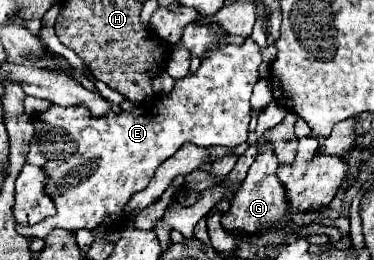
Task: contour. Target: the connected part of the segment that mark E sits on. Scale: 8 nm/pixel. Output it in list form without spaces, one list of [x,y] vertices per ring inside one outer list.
[[[247,37],[241,45],[229,45],[223,49],[213,49],[205,55],[205,61],[195,73],[189,73],[185,79],[177,81],[173,91],[167,97],[151,97],[135,107],[135,111],[114,113],[110,111],[103,117],[93,117],[87,107],[51,107],[45,113],[39,113],[35,121],[35,137],[27,155],[27,163],[41,167],[49,175],[45,187],[47,195],[57,207],[57,215],[45,219],[33,226],[16,225],[17,232],[27,239],[43,239],[53,227],[63,227],[69,231],[93,229],[101,223],[115,227],[121,219],[121,209],[131,199],[133,193],[147,187],[155,169],[169,159],[183,143],[191,141],[195,145],[225,145],[237,147],[247,141],[251,107],[249,97],[253,85],[259,81],[259,65],[263,63],[261,49]]]

